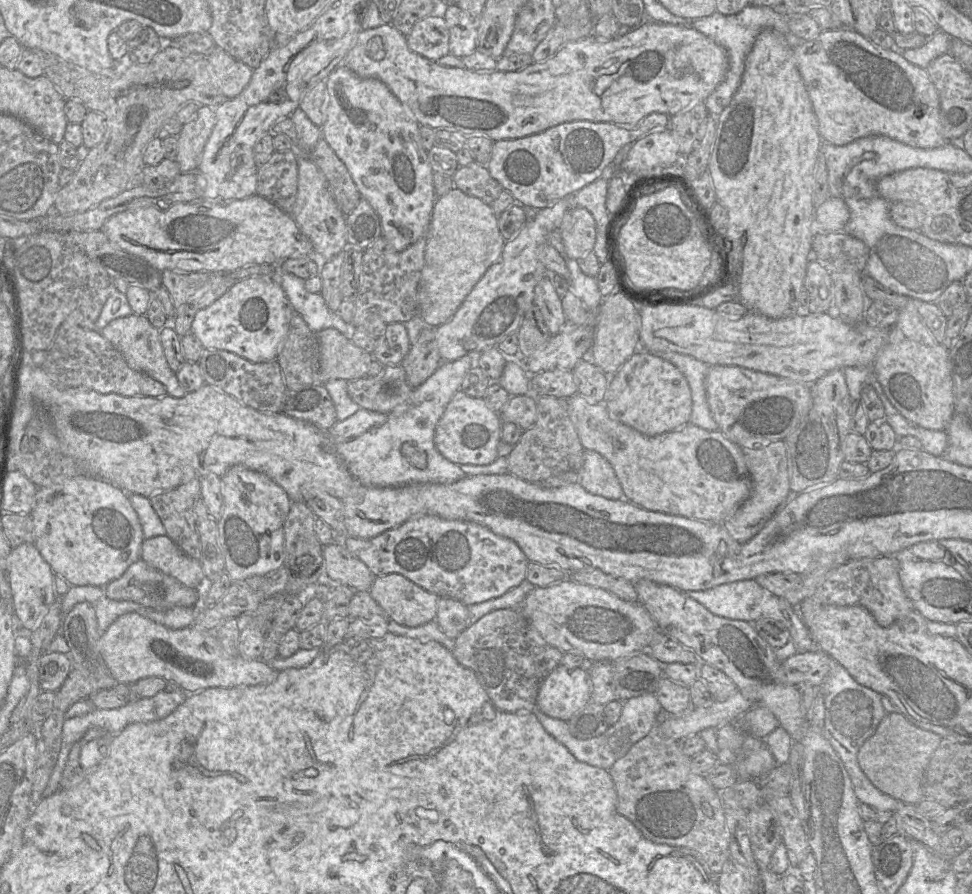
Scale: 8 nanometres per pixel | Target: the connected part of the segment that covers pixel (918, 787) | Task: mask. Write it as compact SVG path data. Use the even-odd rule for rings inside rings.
M899 711L887 713L875 733L858 751L858 762L873 785L905 804L917 804L924 798L924 776L942 737L910 723Z

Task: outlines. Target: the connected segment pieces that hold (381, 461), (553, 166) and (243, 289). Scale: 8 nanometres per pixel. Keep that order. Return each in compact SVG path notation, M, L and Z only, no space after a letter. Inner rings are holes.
M469 355L449 362L443 362L436 371L419 387L413 389L406 402L395 407L389 413L377 413L359 409L354 415L344 421L337 421L328 431L332 444L341 457L350 473L356 477L365 487L398 487L411 484L441 483L449 484L464 477L464 472L459 465L452 463L441 455L434 444L434 433L436 425L445 411L446 406L454 396L461 390L463 379L471 369ZM404 443L411 443L426 457L426 467L417 468L413 466L408 458L402 454Z
M658 112L649 114L634 126L619 126L611 122L565 122L537 134L517 139L495 141L487 168L491 176L501 184L502 188L512 194L516 203L523 207L541 210L563 198L572 196L604 175L624 147L631 146L637 139L650 131L669 128L669 125L670 117Z
M249 277L236 281L220 298L199 310L190 332L207 350L228 351L253 363L269 362L277 359L294 313L277 280Z

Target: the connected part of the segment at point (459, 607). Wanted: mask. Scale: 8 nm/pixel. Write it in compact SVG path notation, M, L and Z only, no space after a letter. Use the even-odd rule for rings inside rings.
M439 597L436 622L450 638L457 636L469 626L468 606L450 597Z

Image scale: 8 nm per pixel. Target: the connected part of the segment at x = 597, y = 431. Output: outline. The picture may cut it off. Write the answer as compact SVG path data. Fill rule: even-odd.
M579 393L567 398L569 416L585 450L601 454L612 465L625 498L646 510L689 519L722 523L749 498L752 481L742 448L719 430L707 431L691 423L657 436L647 436L613 419L603 402L591 403Z

